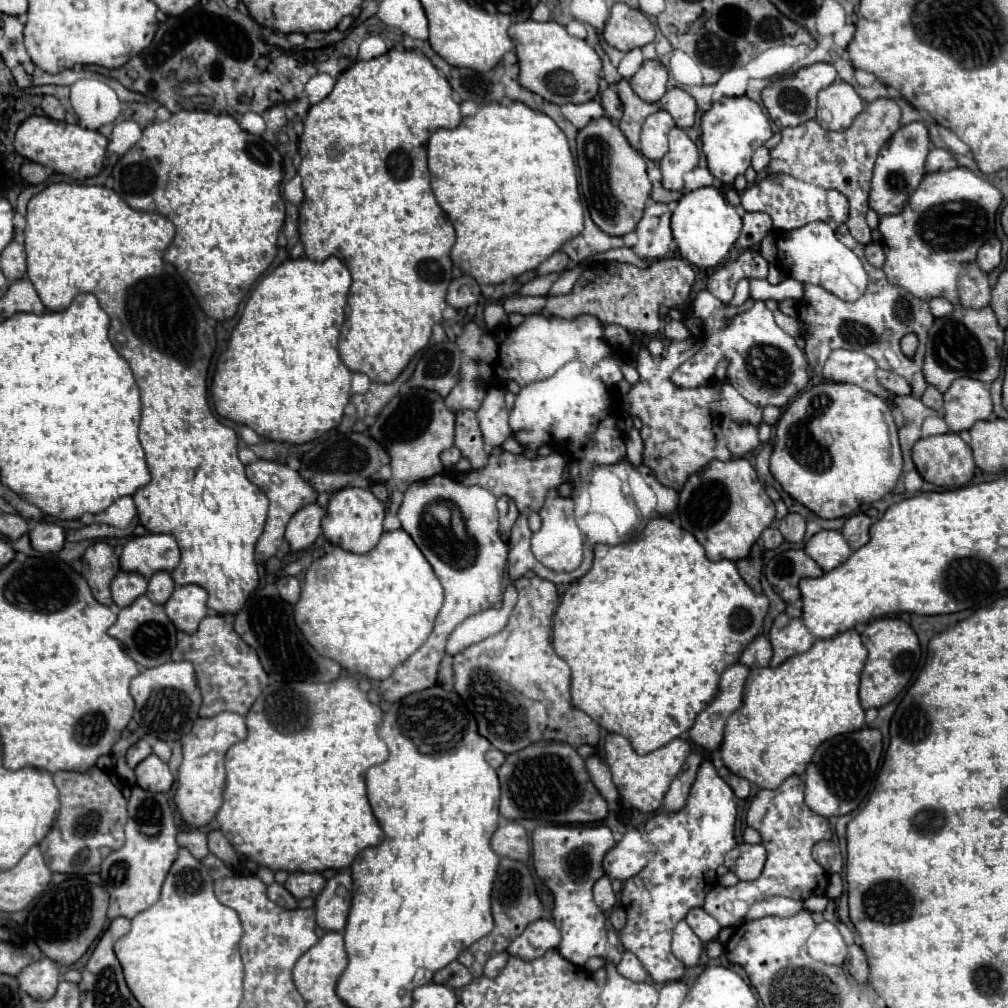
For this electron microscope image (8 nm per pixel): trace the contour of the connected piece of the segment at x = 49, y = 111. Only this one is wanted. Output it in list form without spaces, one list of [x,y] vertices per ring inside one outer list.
[[[46,95],[44,99],[42,99],[42,109],[44,109],[44,113],[48,115],[48,117],[52,117],[52,119],[56,119],[56,121],[62,121],[64,119],[64,107],[60,105],[60,101],[56,99],[56,97],[52,97],[52,95]]]

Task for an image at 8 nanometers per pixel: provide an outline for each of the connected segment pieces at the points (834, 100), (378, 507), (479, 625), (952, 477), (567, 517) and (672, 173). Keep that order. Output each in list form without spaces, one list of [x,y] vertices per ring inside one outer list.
[[[836,81],[818,93],[816,121],[830,131],[844,131],[862,113],[864,101],[850,83]]]
[[[344,487],[334,493],[334,497],[328,503],[328,513],[322,519],[322,531],[328,541],[334,545],[350,551],[350,553],[368,553],[376,547],[384,533],[384,507],[382,503],[372,495],[370,489],[358,489],[358,487]]]
[[[508,585],[506,591],[504,591],[502,607],[492,609],[492,611],[482,611],[474,617],[468,617],[466,621],[462,621],[452,631],[452,635],[446,643],[446,653],[456,655],[456,653],[468,649],[474,643],[480,643],[486,637],[500,633],[508,625],[508,617],[512,613],[514,605],[516,605],[514,601],[516,601],[516,589],[514,589],[514,585]]]
[[[944,433],[944,435],[934,435],[934,437],[924,437],[916,441],[912,447],[912,459],[922,475],[924,481],[938,485],[938,487],[964,487],[968,485],[974,477],[975,462],[972,459],[970,447],[960,439],[958,433]]]
[[[556,487],[550,489],[550,493],[546,495],[546,501],[544,501],[544,507],[540,509],[540,517],[542,517],[542,527],[540,527],[540,531],[536,531],[532,535],[534,557],[550,571],[570,573],[570,571],[578,569],[582,563],[584,543],[582,543],[582,533],[574,521],[574,499],[560,495],[560,491]]]
[[[678,127],[668,133],[670,151],[660,159],[662,169],[662,185],[672,191],[680,191],[684,187],[684,175],[698,165],[698,147],[696,143]]]

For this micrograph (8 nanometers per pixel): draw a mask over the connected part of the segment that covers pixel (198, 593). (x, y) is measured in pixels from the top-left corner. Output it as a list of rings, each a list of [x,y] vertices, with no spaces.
[[[184,585],[176,587],[172,597],[166,601],[166,615],[176,625],[176,629],[194,633],[198,629],[198,623],[208,613],[206,607],[206,591],[198,585]]]

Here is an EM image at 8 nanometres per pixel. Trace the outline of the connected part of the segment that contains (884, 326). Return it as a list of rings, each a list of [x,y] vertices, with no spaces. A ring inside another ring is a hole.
[[[866,263],[868,269],[868,289],[866,293],[854,301],[844,303],[836,295],[824,291],[820,285],[804,285],[804,299],[798,303],[798,321],[800,321],[800,333],[806,341],[806,357],[814,373],[820,373],[824,367],[824,361],[834,349],[850,349],[850,351],[864,351],[870,355],[882,369],[890,369],[902,377],[908,379],[912,385],[912,395],[922,397],[928,383],[922,375],[922,363],[924,363],[924,345],[928,337],[928,329],[934,323],[934,317],[928,309],[928,303],[914,297],[912,293],[894,287],[886,281],[886,275],[882,269],[874,269],[870,263]],[[906,333],[916,333],[920,339],[916,357],[910,361],[900,351],[900,339]]]

